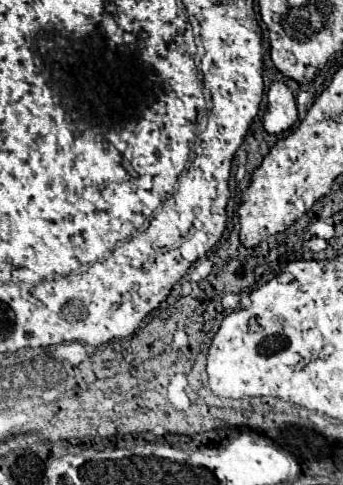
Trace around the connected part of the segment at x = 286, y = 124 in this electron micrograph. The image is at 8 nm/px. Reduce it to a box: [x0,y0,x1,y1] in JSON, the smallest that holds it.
[263,81,297,133]

